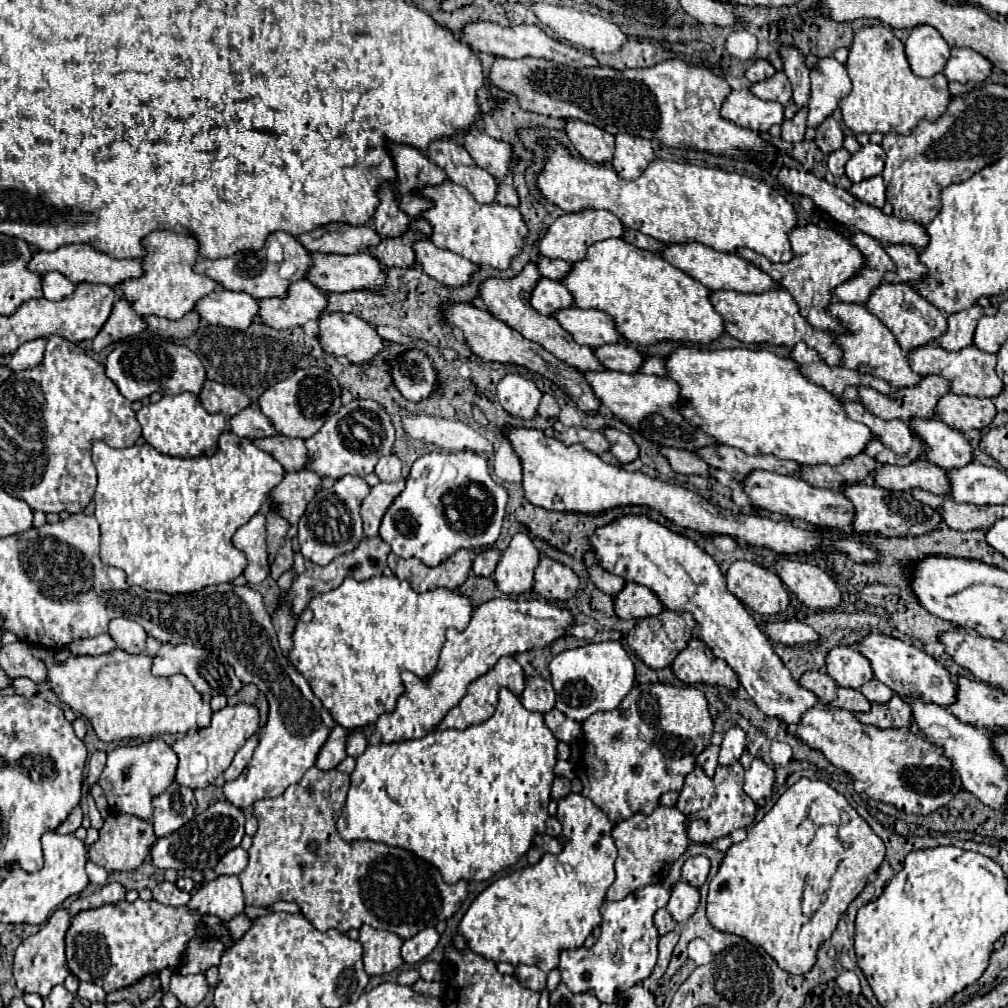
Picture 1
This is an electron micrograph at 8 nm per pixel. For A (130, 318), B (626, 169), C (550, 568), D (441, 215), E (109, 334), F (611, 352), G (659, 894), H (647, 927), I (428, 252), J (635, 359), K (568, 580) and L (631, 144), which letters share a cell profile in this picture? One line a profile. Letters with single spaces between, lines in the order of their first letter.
A E
B L
C K
D
F J
G H
I

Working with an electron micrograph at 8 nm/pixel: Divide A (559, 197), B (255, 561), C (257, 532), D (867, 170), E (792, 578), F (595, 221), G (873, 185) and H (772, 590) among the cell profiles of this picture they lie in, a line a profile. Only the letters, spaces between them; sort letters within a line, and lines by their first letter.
A
B C
D
E
F
G
H

